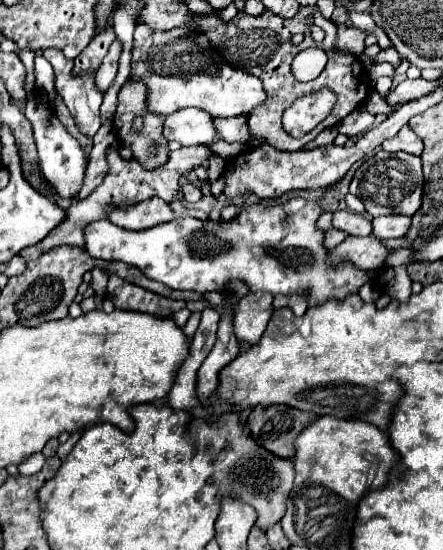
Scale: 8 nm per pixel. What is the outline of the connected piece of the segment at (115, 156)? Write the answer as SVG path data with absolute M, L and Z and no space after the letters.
M196 145L196 147L182 147L178 151L172 151L168 161L162 167L156 169L144 169L136 159L122 159L120 153L116 151L108 151L108 163L110 163L110 173L106 175L106 179L82 201L72 201L70 209L68 209L68 219L58 225L52 233L48 233L44 237L44 241L30 245L28 249L22 249L18 255L24 257L24 261L34 261L38 259L42 253L46 253L52 247L58 245L76 245L76 247L84 247L84 225L88 225L90 221L96 219L106 219L106 211L104 207L108 205L134 205L144 201L146 197L160 197L166 203L170 203L178 189L180 189L180 177L186 175L188 171L192 171L196 165L202 165L202 161L208 161L210 149L206 145Z

